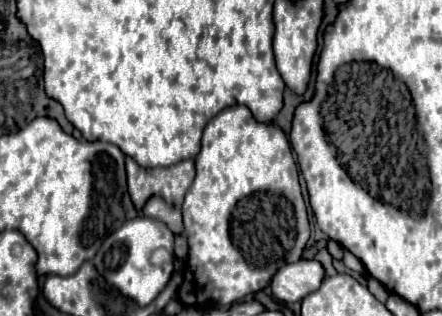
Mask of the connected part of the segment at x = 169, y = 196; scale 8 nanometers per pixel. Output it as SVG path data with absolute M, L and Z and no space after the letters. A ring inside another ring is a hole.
M126 156L125 167L128 192L137 211L145 207L151 195L159 195L161 199L165 199L167 203L179 209L195 177L193 159L175 163L171 167L145 169L139 167L131 157Z

